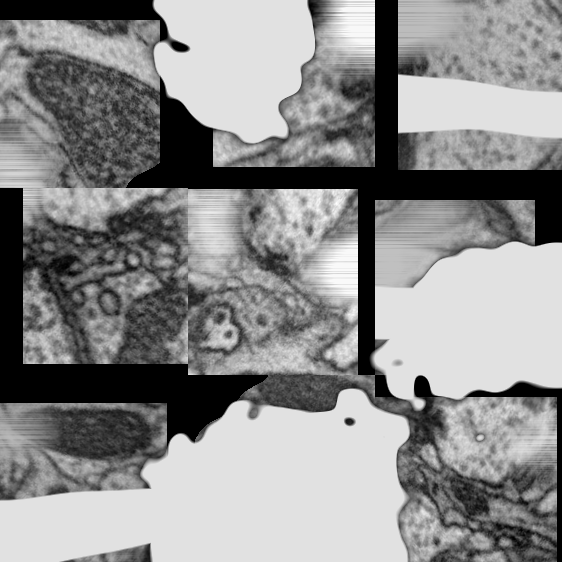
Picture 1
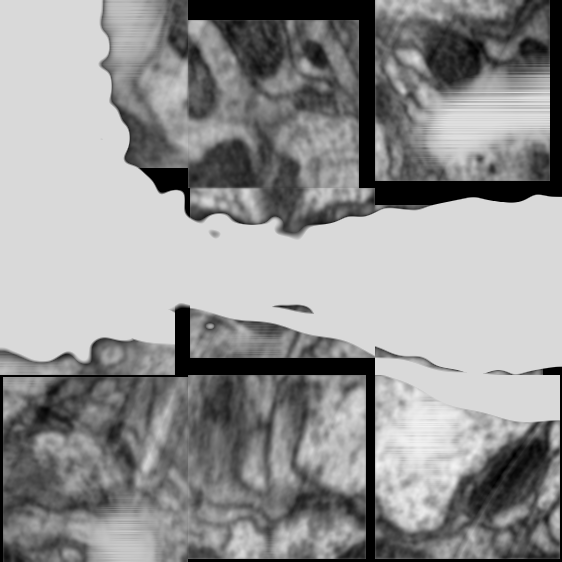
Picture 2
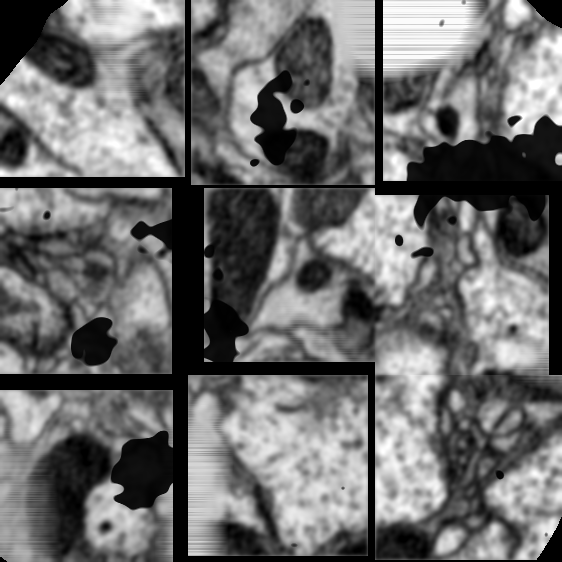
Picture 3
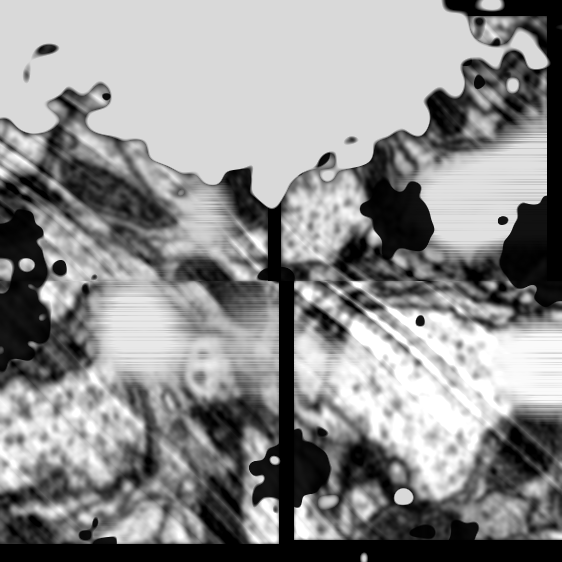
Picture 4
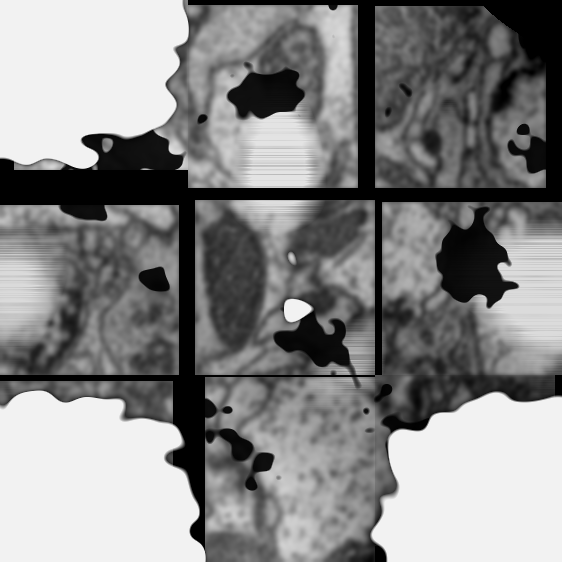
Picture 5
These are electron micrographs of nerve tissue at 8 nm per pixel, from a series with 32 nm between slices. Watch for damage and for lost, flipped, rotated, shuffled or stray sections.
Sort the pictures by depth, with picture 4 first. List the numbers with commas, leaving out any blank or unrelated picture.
4, 1, 5, 2, 3

